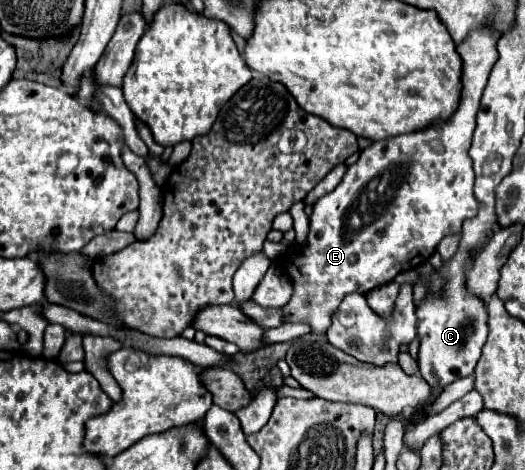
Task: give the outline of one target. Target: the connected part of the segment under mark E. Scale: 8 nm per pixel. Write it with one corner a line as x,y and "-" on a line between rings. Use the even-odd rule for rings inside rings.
472,31
472,35
462,45
458,45
458,53
464,61
464,77
462,101
452,119
438,121
424,131
396,135
392,139
368,145
366,149
362,149
360,159
348,167
340,185
314,203
314,211
310,215
310,231
304,247
290,247
288,253
278,257
278,261
282,261
280,267
292,281
294,289
292,299
282,307
284,323
306,323
310,325
312,333
326,335
332,323
332,313
348,293
364,295
374,287
390,283
398,273
410,271
416,265
424,263
434,253
440,239
460,233
462,221
478,213
478,199
474,195
474,171
468,149
476,127
480,97
486,87
488,73
498,59
496,39
498,35
492,31
-
436,135
438,141
442,141
442,149
440,145
434,147

